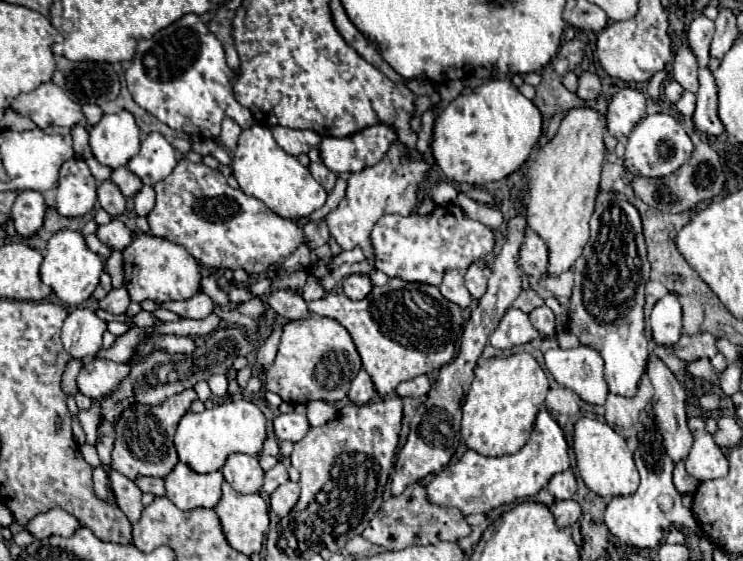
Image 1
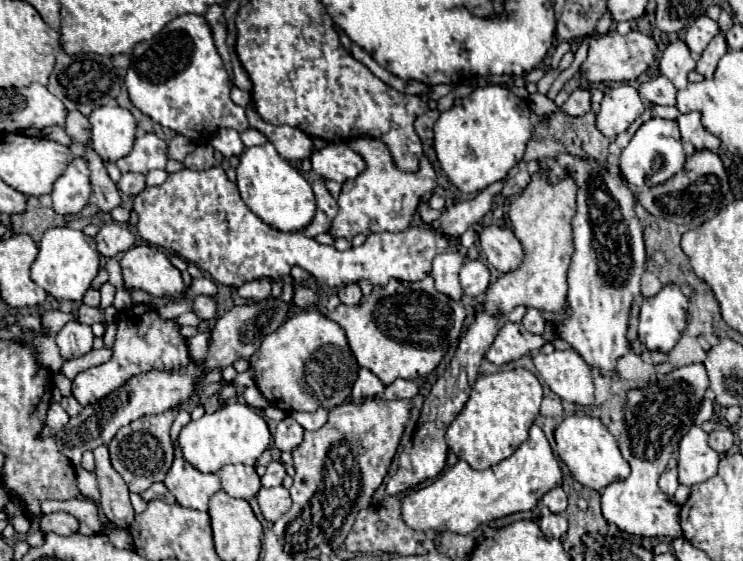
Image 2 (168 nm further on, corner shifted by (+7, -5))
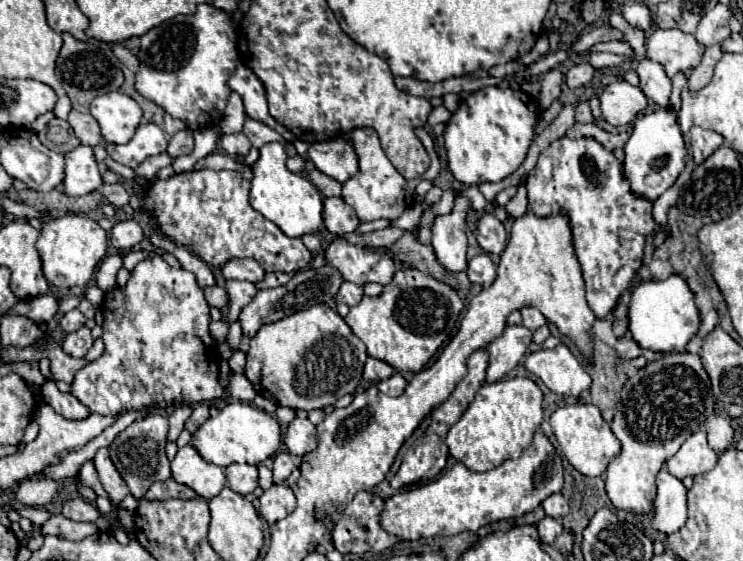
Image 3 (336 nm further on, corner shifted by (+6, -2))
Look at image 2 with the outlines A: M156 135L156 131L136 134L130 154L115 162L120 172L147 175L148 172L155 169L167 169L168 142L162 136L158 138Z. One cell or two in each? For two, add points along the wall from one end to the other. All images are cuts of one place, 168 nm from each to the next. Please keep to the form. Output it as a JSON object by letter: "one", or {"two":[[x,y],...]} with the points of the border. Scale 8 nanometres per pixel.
{"A":"one"}

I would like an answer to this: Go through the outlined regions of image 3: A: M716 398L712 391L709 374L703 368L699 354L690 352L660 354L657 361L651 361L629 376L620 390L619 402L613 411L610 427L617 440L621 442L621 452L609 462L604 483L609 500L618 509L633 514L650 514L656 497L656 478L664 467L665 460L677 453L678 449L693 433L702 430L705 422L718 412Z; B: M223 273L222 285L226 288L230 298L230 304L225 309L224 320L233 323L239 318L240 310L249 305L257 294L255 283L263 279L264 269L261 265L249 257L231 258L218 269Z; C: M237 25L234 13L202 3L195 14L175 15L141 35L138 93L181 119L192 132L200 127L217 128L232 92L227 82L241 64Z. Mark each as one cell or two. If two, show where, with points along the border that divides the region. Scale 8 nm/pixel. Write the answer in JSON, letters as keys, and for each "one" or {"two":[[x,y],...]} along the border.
{"A":"one","B":{"two":[[223,280],[235,278],[254,283]]},"C":"one"}

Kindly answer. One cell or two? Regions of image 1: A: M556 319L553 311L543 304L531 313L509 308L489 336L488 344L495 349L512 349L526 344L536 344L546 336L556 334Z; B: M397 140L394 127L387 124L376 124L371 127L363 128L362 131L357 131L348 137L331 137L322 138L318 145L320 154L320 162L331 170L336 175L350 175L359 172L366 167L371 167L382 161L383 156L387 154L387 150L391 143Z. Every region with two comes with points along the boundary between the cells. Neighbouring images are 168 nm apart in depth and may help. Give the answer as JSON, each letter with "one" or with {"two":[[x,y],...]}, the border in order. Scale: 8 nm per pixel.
{"A":{"two":[[528,314],[530,323],[544,337]]},"B":"one"}

